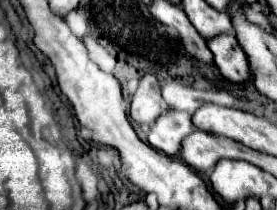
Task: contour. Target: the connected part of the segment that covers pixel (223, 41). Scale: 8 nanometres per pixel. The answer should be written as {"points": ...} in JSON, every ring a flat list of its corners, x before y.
{"points":[[222,33,214,39,208,39,208,47,214,53,214,63,226,79,232,83,246,83,254,79,248,65,248,55,244,49,240,49,240,43,234,35]]}

